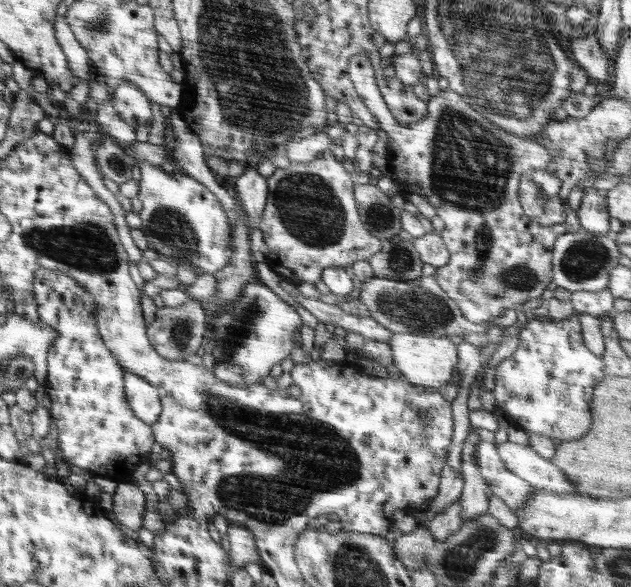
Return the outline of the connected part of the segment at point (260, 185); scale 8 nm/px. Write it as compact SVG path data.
M251 164L237 177L235 187L236 196L242 200L242 206L249 216L250 228L257 227L262 216L268 195L267 178L263 177Z

